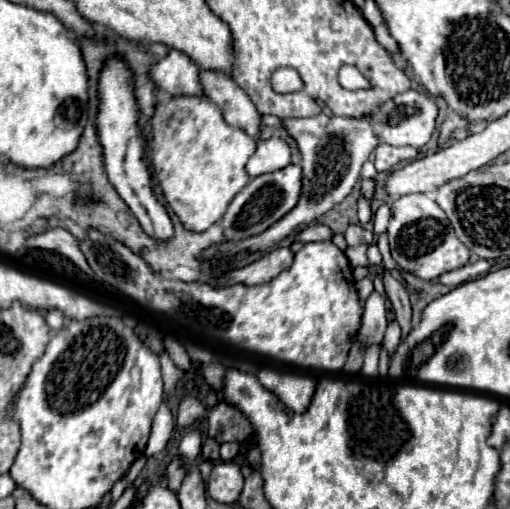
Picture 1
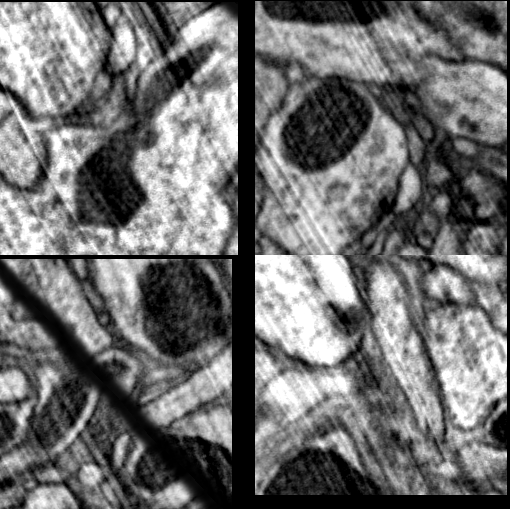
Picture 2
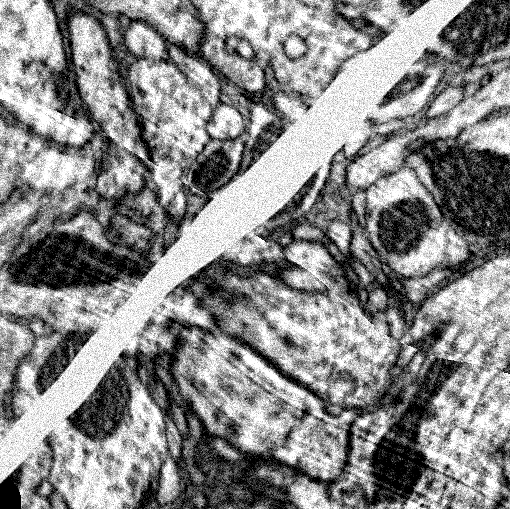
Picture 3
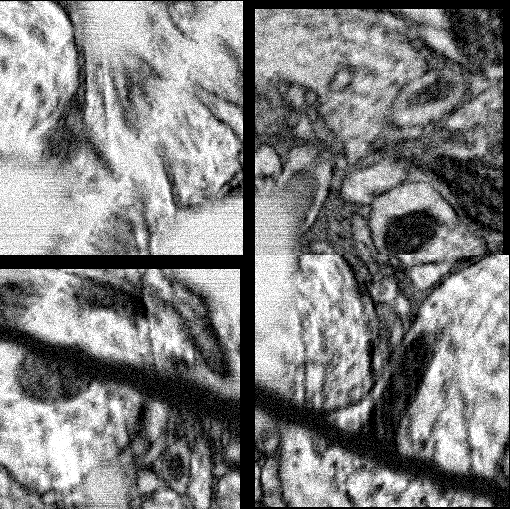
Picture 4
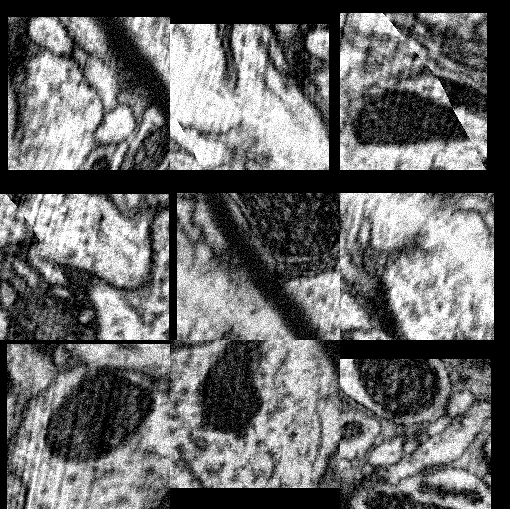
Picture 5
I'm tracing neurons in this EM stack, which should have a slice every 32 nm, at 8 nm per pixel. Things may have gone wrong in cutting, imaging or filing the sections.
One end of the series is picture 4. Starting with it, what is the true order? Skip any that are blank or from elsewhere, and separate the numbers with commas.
4, 5, 3, 2, 1

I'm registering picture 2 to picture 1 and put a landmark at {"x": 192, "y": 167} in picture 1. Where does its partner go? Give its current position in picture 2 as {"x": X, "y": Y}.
{"x": 463, "y": 363}

